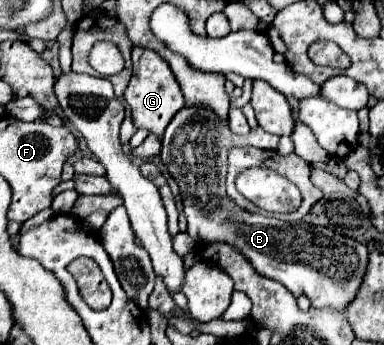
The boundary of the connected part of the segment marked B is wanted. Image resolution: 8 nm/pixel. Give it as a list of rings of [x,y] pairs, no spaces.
[[[183,106],[167,126],[161,144],[161,162],[179,184],[187,232],[195,242],[227,244],[235,248],[253,264],[257,274],[281,282],[295,296],[305,294],[313,308],[347,310],[367,272],[367,246],[303,220],[283,222],[239,208],[225,192],[227,154],[231,148],[247,148],[249,144],[247,138],[231,132],[227,120],[219,118],[211,108]]]

